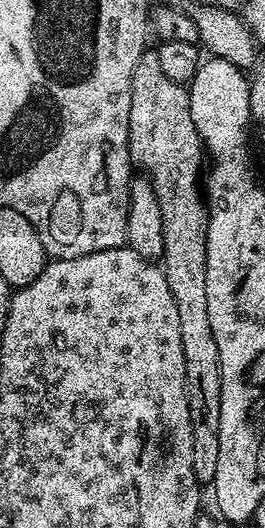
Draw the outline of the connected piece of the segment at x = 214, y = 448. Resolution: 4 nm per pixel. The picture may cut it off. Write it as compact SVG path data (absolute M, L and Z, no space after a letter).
M147 50L142 53L140 62L136 62L136 70L132 70L132 106L128 110L128 150L130 151L130 163L135 169L147 180L150 180L152 190L155 191L156 199L160 204L161 217L163 219L163 238L164 238L164 248L163 254L160 259L160 267L162 272L166 276L166 281L168 282L168 290L172 290L172 298L176 302L176 310L180 313L180 342L184 346L184 370L186 371L186 397L188 398L188 418L192 418L192 474L198 479L199 485L210 486L213 485L214 479L216 478L216 461L220 458L220 386L222 385L222 375L220 374L220 350L216 350L216 338L212 334L212 322L208 322L208 274L206 273L206 221L208 219L208 204L204 199L204 188L200 181L204 176L204 168L202 172L202 156L204 160L204 149L202 147L202 139L200 134L196 130L196 122L192 122L192 106L190 105L190 94L185 83L168 78L168 74L164 74L164 69L160 66L160 58L158 57L157 51Z

